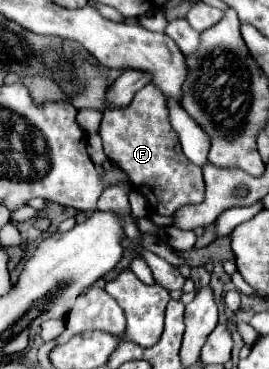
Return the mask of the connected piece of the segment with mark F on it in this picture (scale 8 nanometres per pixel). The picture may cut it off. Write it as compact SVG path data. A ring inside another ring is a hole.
M153 84L141 88L127 108L107 110L101 122L103 148L111 162L127 172L135 190L139 190L149 206L163 216L173 216L187 204L199 204L205 194L202 169L189 162L177 142L177 134L169 126L169 110L165 96ZM193 168L199 172L193 176Z

